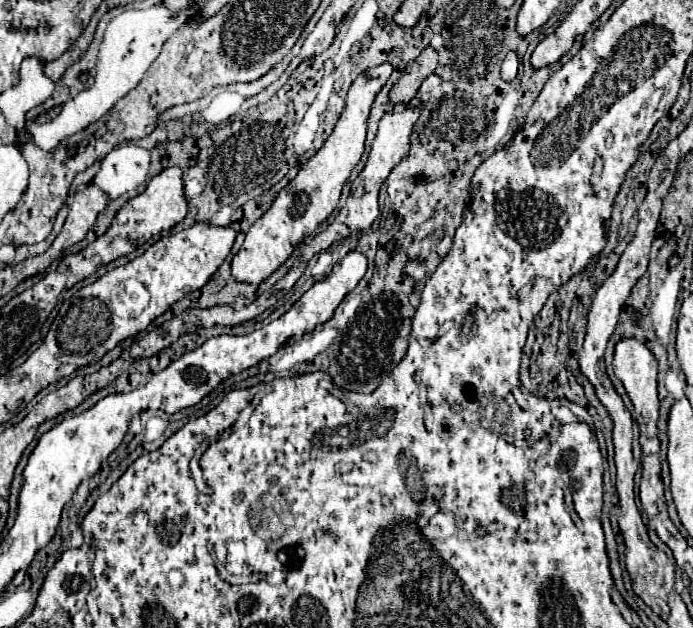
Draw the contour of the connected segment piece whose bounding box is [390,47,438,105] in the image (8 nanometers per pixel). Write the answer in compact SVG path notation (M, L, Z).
M426 47L408 67L402 71L400 79L394 83L390 91L390 101L394 105L410 103L412 97L418 93L422 81L436 69L438 65L438 53L432 47Z

